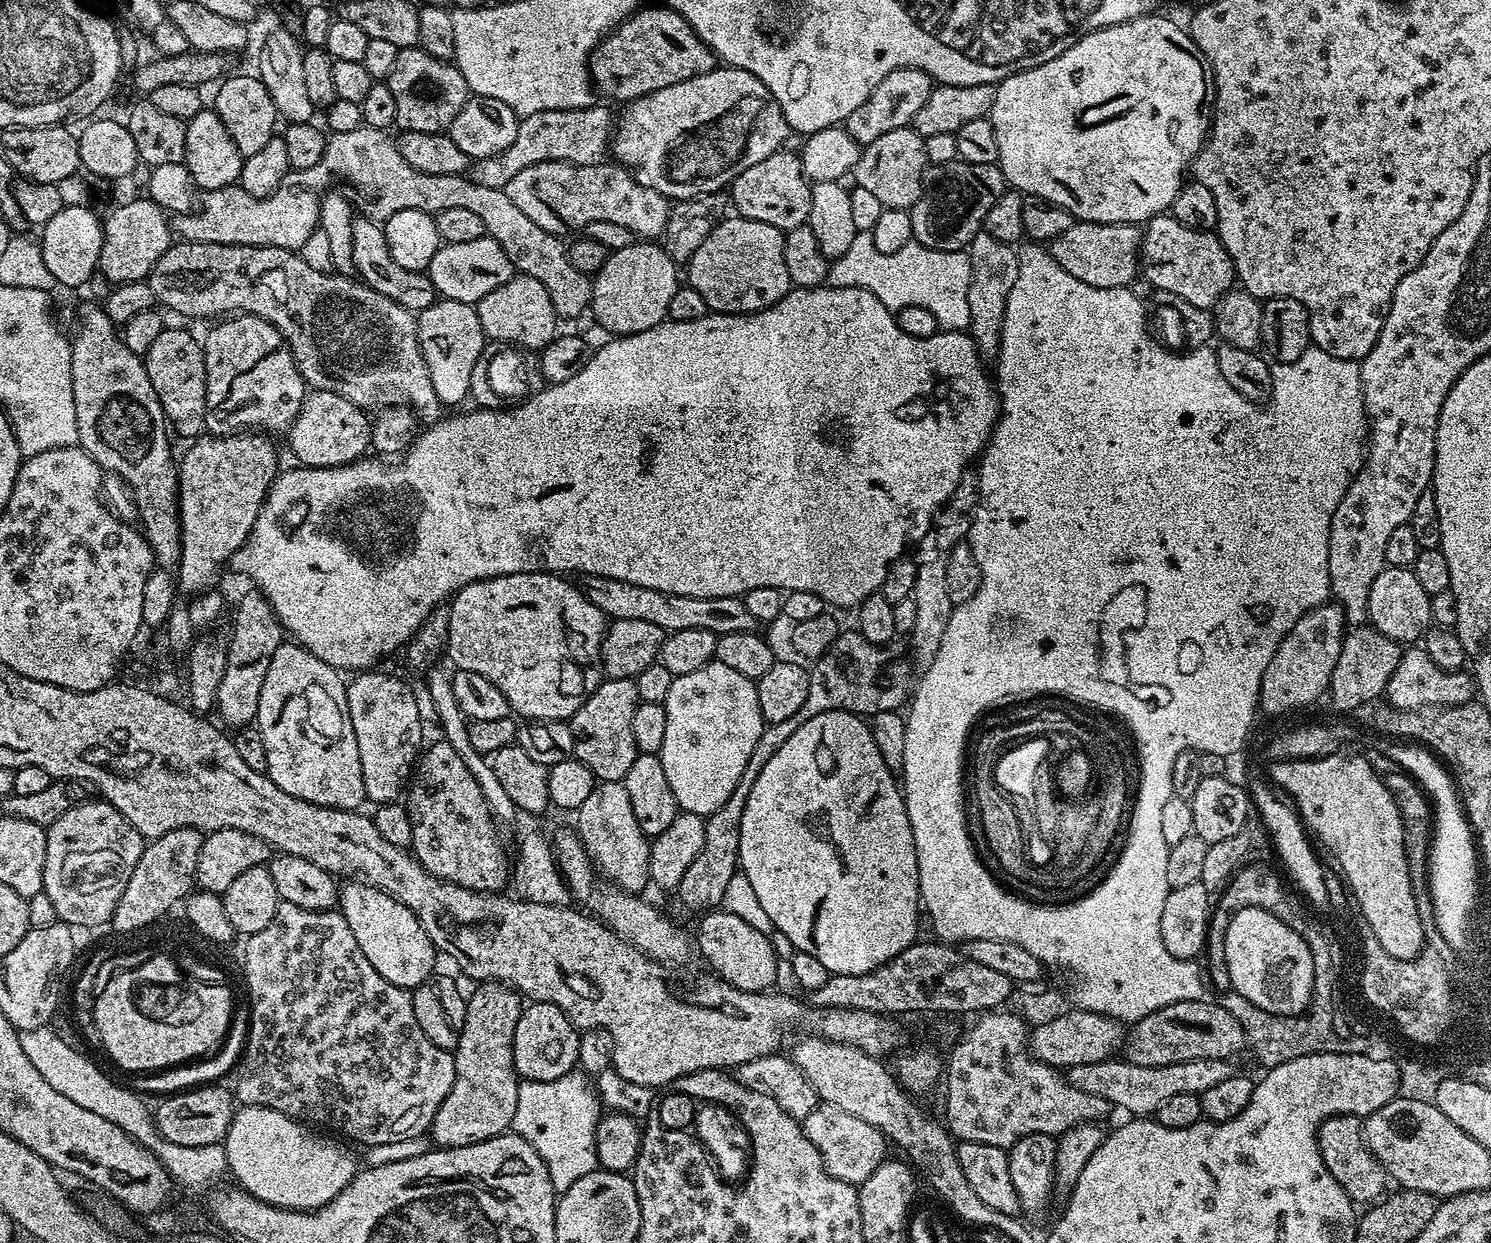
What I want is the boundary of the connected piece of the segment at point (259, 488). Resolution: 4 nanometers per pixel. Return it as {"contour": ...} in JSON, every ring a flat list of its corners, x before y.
{"contour":[[211,434,193,439,178,464,180,493,180,566,178,588,185,597,199,596,217,587,216,575,224,563,231,561,252,533,254,522,278,475,276,448,264,434,237,434,223,438]]}

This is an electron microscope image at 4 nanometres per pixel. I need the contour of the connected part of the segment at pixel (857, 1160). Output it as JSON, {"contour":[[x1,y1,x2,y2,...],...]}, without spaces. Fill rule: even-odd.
{"contour":[[817,1103,816,1108,806,1114,802,1127,806,1138,822,1156,828,1173,847,1184,859,1186,866,1182,866,1178,886,1158,886,1141,881,1132,870,1126,870,1122,862,1122,862,1118,854,1118,854,1114,846,1114,846,1110,838,1110,838,1106]]}

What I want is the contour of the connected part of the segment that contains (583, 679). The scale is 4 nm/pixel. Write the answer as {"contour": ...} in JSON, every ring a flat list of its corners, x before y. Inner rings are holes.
{"contour":[[523,572,522,574,506,574,505,576,495,576,485,580,475,580,455,593,450,600,450,630,448,631,448,643,446,645,446,656,456,663,455,667,461,672,473,672,482,674,489,682,494,682,498,690,502,690,502,695,506,697,509,709,517,717,524,720,563,720,571,721,573,714,586,702,586,698,600,685,602,679,602,669,600,666,600,647,604,641,604,629,606,627,606,617,594,602,590,602,570,581,560,574,550,572]]}

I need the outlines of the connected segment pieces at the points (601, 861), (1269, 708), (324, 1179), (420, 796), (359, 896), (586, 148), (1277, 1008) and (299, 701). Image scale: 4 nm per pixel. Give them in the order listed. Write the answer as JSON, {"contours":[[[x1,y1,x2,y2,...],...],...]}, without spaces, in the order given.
{"contours":[[[605,780,597,783,596,788,590,790,586,802,576,809,574,819,574,831,603,879,622,890,637,894,643,893,644,887,649,887,650,837,642,830,642,826,638,826,638,820,634,818,634,806,630,806,630,794,626,794,621,781]],[[1328,602,1312,609,1298,620,1292,627,1290,634,1279,644,1279,648,1266,666,1266,673,1263,674,1262,686,1260,687,1259,709,1261,713,1270,716,1284,716,1296,710,1308,707,1321,695,1324,696,1330,687,1334,668,1340,656,1342,642,1346,634,1346,621,1344,612,1339,604]],[[240,1106,233,1111,228,1132,222,1141,228,1159,228,1172,235,1183,254,1198,279,1208,293,1208,295,1212,310,1212,326,1206,357,1174,356,1156,343,1139,321,1134,299,1120,292,1120,278,1110,262,1106]],[[437,742,421,751,406,788,406,807,413,830,410,851,440,880,475,892,503,893,510,884,510,862,496,833,498,824,454,746]],[[363,882,345,884,348,885,345,888,343,885,338,892,338,910,346,918,350,934,354,934,370,966,374,966,374,970,378,970,386,982,394,982,394,986,411,990,426,982,426,978,437,971,438,953,415,914,389,892]],[[600,102,593,103,590,108,542,110,538,114,530,114,517,123,514,142,510,142,506,150,471,161,470,179,478,186,503,189,510,182,510,178,514,178,514,174,538,162,557,160,578,166,601,163,609,155,613,131,614,112,603,108]],[[1241,906,1232,913,1230,926,1226,926,1226,970,1230,970,1231,991,1242,994,1246,1002,1254,1002,1254,1006,1262,1006,1262,1010,1267,1012,1296,1016,1312,1001,1314,963,1310,946,1302,942,1302,938,1283,918,1266,908]],[[285,642,274,650,274,658,270,658,270,670,266,670,266,678,262,682,262,698,258,698,258,714,254,721,258,729,260,738,264,743,266,752,266,774,286,794,294,794,294,798,302,798,311,804,326,806,327,808,347,808,356,810,361,807,360,803,365,803,366,797,362,786,362,762,358,758,358,738,354,738,354,726,350,722,350,710,348,709,348,690,346,680,337,669,331,668,322,658,307,652,301,644,295,642]]]}

